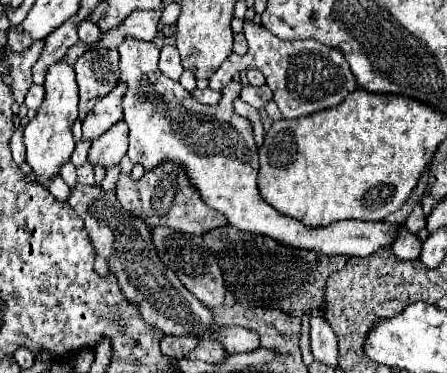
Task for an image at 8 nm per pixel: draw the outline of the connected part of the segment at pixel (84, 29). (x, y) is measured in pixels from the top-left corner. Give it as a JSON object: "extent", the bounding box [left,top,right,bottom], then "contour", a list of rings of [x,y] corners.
{"extent":[77,20,99,42],"contour":[[[85,20],[83,24],[77,26],[77,34],[79,34],[79,40],[83,40],[83,42],[95,42],[99,36],[99,28]]]}

